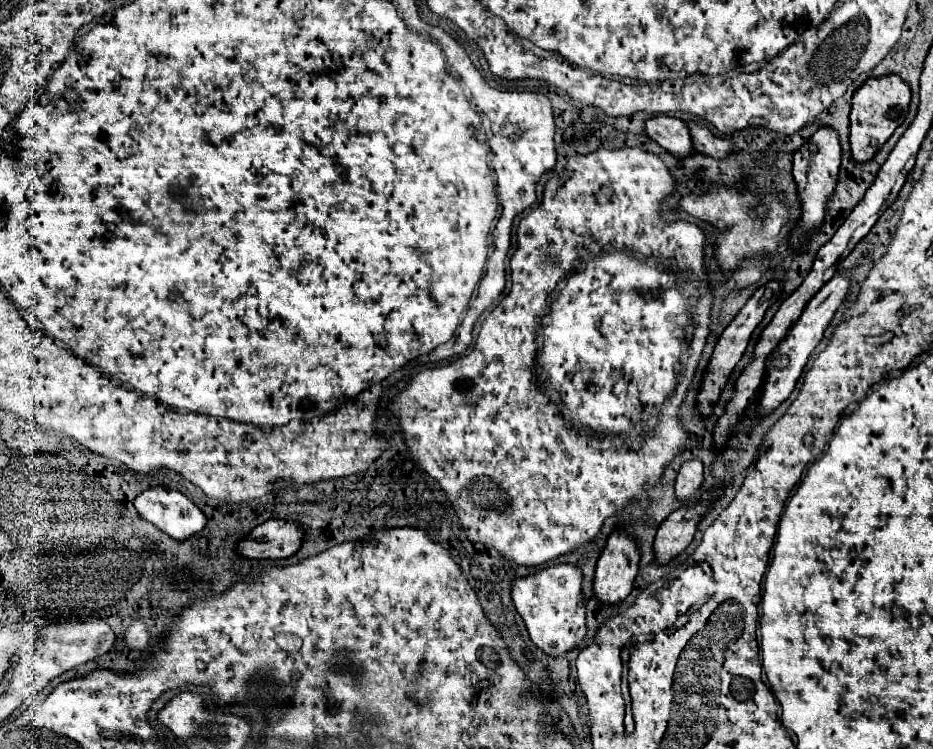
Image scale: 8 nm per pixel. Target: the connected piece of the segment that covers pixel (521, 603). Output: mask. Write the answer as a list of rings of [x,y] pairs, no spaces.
[[[574,565],[546,567],[536,575],[516,579],[512,585],[512,601],[522,615],[530,639],[550,657],[562,657],[586,637],[586,615],[582,599],[582,573]]]

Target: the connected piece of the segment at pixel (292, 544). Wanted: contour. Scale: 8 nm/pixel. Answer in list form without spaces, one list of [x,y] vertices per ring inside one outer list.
[[[270,519],[258,525],[252,533],[248,533],[238,545],[236,551],[246,559],[286,559],[296,553],[300,547],[300,525],[292,525],[288,521]]]

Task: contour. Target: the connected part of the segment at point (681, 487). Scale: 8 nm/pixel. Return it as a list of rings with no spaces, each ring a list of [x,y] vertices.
[[[698,459],[686,461],[676,477],[676,497],[682,503],[688,503],[694,499],[702,485],[702,463]]]

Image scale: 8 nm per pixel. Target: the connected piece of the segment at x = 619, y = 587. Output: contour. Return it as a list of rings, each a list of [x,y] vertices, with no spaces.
[[[612,533],[594,573],[594,597],[604,605],[618,605],[624,601],[634,585],[638,573],[640,553],[636,543],[626,533]]]

